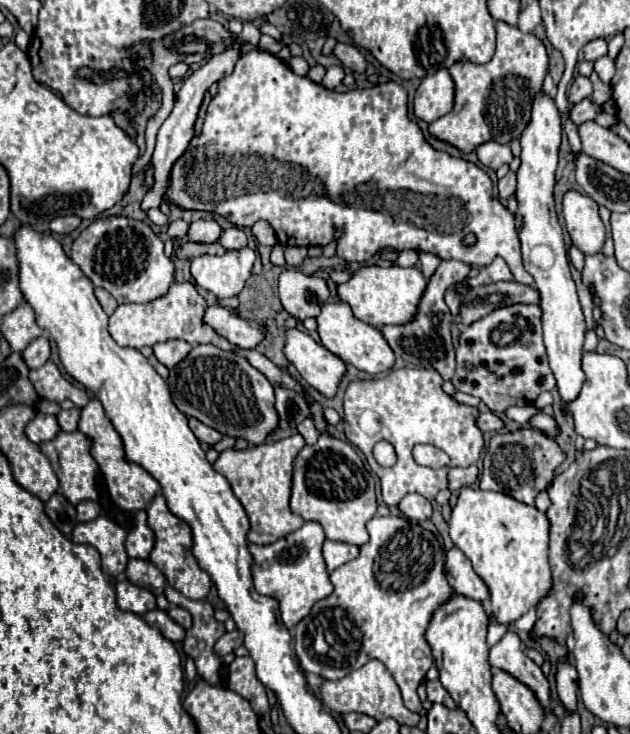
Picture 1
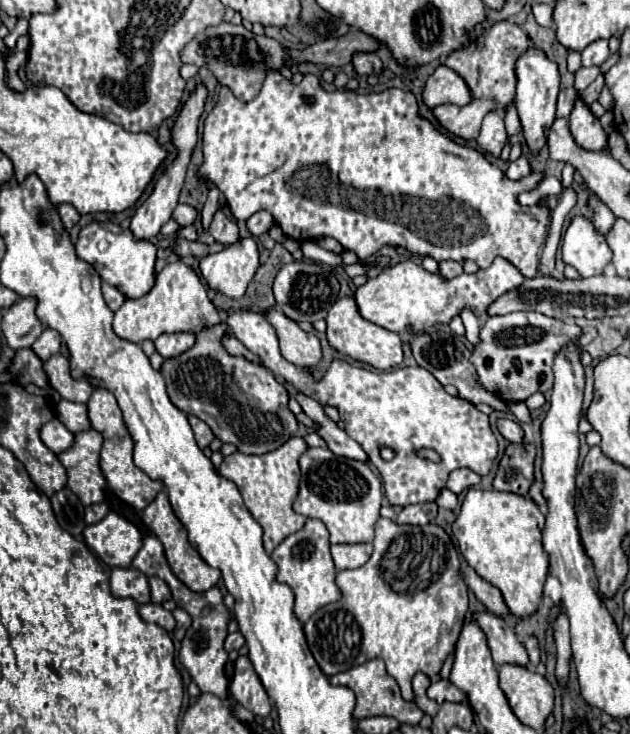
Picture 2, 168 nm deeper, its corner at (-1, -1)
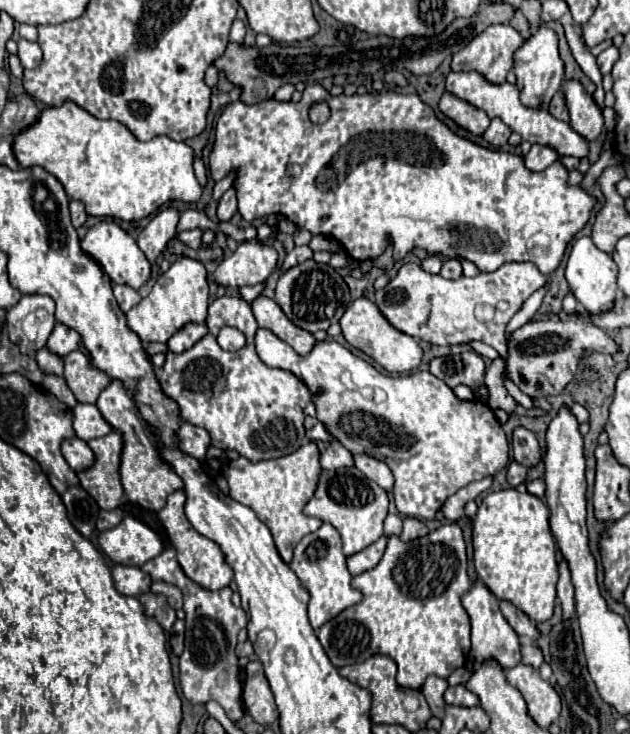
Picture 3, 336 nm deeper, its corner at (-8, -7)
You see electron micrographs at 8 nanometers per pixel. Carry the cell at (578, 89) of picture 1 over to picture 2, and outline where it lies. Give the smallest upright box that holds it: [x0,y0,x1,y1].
[557,87,579,117]

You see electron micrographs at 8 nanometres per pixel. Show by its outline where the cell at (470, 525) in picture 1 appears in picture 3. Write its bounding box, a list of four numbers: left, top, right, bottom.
[472,489,558,623]

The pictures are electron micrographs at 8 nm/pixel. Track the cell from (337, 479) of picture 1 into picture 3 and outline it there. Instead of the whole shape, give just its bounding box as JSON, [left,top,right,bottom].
[304,467,388,555]

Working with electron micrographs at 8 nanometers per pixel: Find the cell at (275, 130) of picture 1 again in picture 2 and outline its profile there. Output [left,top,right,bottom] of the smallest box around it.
[199,73,549,279]

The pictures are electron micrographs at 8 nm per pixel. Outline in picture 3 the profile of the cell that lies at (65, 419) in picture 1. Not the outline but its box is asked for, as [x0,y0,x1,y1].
[72,403,112,441]

